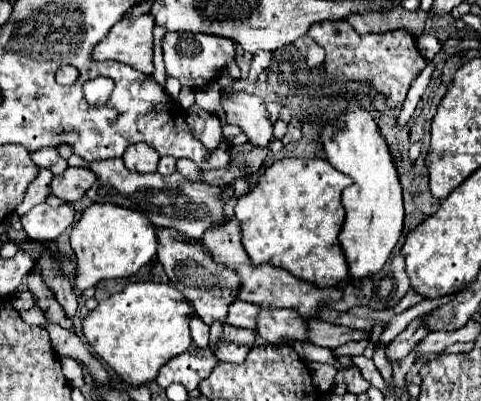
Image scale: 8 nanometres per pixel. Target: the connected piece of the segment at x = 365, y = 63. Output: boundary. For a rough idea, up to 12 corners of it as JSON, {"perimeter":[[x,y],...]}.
{"perimeter":[[347,21],[307,35],[325,77],[369,85],[397,109],[427,59],[405,29],[359,35]]}

